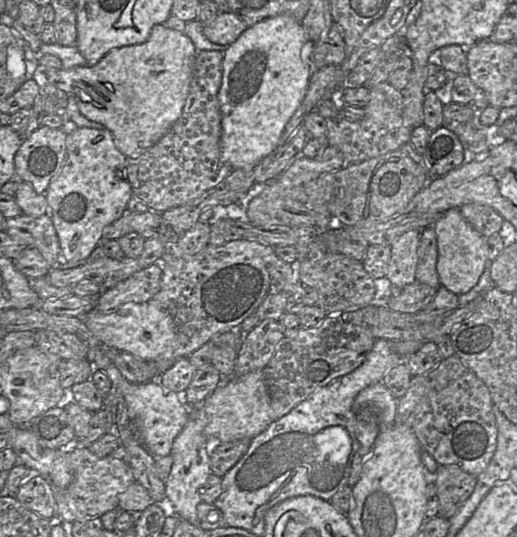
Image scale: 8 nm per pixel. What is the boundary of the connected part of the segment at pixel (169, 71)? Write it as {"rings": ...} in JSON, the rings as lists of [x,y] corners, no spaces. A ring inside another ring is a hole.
{"rings":[[[158,24],[145,43],[112,49],[94,66],[60,70],[44,67],[44,76],[48,83],[73,96],[87,119],[109,130],[122,154],[138,158],[182,115],[196,56],[197,49],[185,33]]]}

